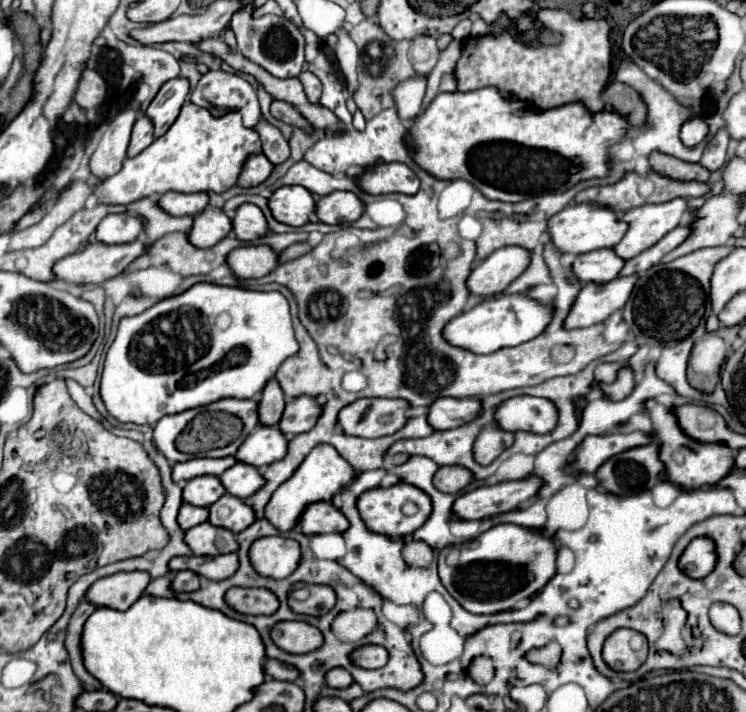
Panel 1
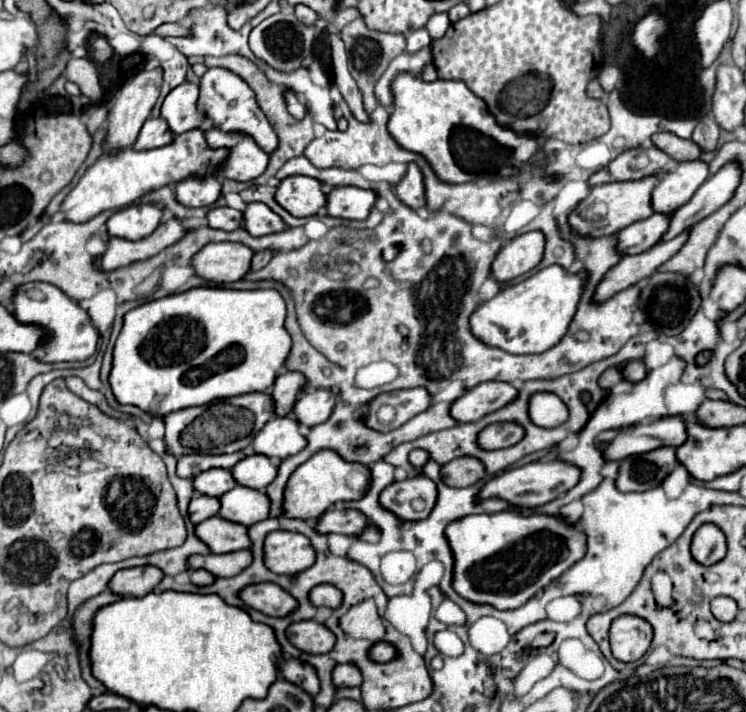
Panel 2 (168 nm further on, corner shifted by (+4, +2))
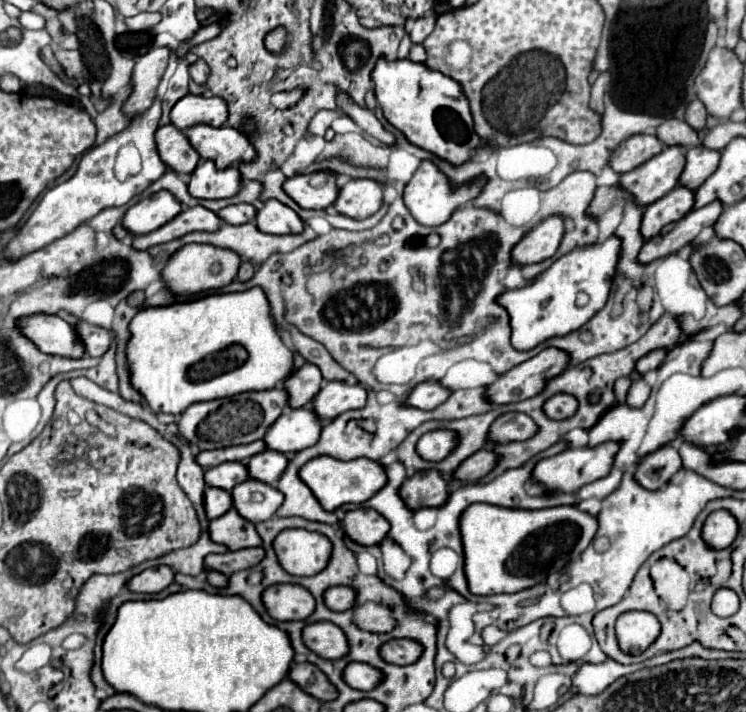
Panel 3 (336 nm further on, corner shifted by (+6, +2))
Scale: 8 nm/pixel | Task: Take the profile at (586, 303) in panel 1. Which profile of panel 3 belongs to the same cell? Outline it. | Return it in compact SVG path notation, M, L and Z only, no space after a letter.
M714 200L714 202L706 204L704 208L688 212L682 220L670 222L668 226L662 228L662 232L658 236L644 242L636 260L644 266L658 258L670 256L672 252L678 252L688 242L694 242L694 238L700 234L700 230L704 226L714 226L720 212L722 212L722 204L718 200Z

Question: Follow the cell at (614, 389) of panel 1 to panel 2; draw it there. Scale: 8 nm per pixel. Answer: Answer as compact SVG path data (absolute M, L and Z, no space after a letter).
M632 360L632 362L628 362L628 366L624 368L622 376L624 376L626 380L630 380L630 382L640 382L640 380L644 380L644 376L646 376L646 364L644 364L642 360Z

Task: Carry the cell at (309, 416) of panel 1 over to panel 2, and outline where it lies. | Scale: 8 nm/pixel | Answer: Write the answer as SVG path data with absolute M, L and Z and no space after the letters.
M320 388L308 390L300 394L294 406L294 416L304 426L322 424L330 418L336 402L338 402L338 394L334 394L332 390L320 390Z

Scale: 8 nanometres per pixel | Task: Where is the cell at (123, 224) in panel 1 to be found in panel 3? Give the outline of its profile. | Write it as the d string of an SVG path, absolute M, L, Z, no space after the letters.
M162 190L150 198L140 200L132 208L128 208L122 218L122 226L134 236L148 234L148 232L164 226L180 210L182 210L182 206L178 204L178 200L170 192Z

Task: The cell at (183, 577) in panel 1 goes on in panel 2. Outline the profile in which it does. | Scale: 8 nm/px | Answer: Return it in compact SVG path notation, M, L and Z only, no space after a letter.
M192 570L192 572L190 572L190 580L192 580L192 584L196 584L196 586L208 586L208 584L212 584L216 578L214 578L210 572L204 572L204 570Z

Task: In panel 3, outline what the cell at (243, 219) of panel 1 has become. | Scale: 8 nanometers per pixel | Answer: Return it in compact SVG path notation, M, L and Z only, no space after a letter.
M266 200L264 206L256 212L256 226L266 234L298 234L304 224L288 206L278 200Z

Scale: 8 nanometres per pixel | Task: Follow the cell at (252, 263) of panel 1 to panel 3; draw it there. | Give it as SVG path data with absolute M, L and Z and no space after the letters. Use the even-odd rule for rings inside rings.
M186 244L186 248L180 248L176 254L170 256L166 268L162 270L162 278L166 282L166 288L174 294L200 294L206 290L218 290L222 286L228 286L240 268L240 256L234 250L218 248L212 244ZM218 264L220 270L212 272L212 266Z

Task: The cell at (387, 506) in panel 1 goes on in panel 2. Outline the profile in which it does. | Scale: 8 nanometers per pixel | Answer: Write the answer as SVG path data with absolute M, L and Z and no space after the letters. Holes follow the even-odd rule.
M414 476L402 482L392 482L388 488L384 488L384 492L380 494L380 504L392 510L400 520L408 522L408 520L424 520L432 512L436 498L438 498L436 484L426 476ZM414 498L422 498L426 502L426 508L422 512L416 512L412 508L410 502Z

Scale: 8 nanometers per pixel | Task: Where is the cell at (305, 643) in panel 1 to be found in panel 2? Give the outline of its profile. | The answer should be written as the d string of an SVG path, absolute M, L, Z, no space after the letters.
M316 620L294 622L286 630L286 636L296 648L300 648L302 652L308 652L308 654L330 652L336 644L336 636L324 624L318 624Z

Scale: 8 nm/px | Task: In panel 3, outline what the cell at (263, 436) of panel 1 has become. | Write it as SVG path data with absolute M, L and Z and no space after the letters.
M286 408L282 416L268 428L264 442L268 450L282 454L294 454L310 448L320 438L320 420L308 408Z

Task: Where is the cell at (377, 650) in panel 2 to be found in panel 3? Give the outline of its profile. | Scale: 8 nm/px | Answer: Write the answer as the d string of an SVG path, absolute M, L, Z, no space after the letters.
M392 638L380 648L380 656L390 664L414 664L422 654L422 646L408 638Z

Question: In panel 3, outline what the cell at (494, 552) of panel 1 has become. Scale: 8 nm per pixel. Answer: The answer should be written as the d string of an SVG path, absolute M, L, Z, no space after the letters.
M470 504L460 516L468 590L476 596L492 596L516 594L538 586L550 574L564 568L568 560L574 562L580 558L596 530L596 518L580 512L576 506L520 510L492 504Z

